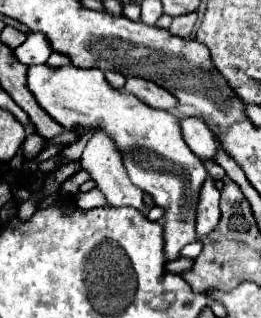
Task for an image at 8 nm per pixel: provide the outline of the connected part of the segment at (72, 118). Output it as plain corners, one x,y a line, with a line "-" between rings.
46,64
28,68
28,88
34,94
36,102
64,128
76,130
102,130
108,138
114,140
118,152
122,154
122,164
126,168
132,184
148,192
156,206
166,210
162,218
164,240
166,240
166,258
178,258
182,246
196,240
196,198
198,190
208,176
200,158
188,150
188,144
182,138
180,120
166,112
150,108
140,102
134,94
126,90
112,88
104,72
98,68
76,68
72,64
50,68

